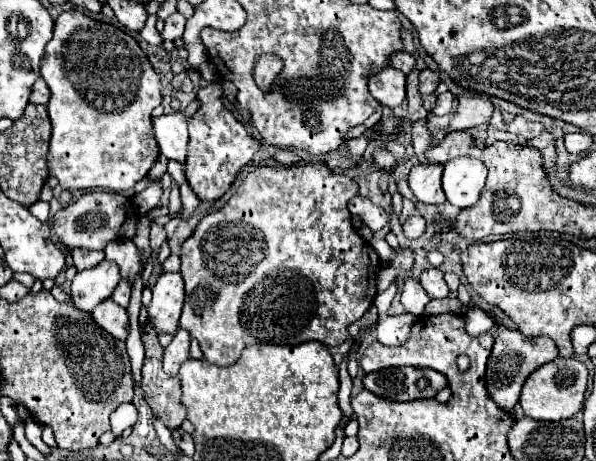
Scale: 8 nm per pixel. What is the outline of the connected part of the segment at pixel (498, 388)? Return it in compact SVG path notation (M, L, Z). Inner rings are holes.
M499 325L499 331L495 335L495 345L493 345L493 351L491 351L489 361L487 361L487 373L485 373L489 397L497 403L499 409L511 413L515 403L519 401L521 387L523 387L525 379L535 369L539 369L543 363L553 361L557 355L559 355L557 345L549 337L545 337L545 335L525 337L519 331L513 331L513 329L507 329L507 327Z

